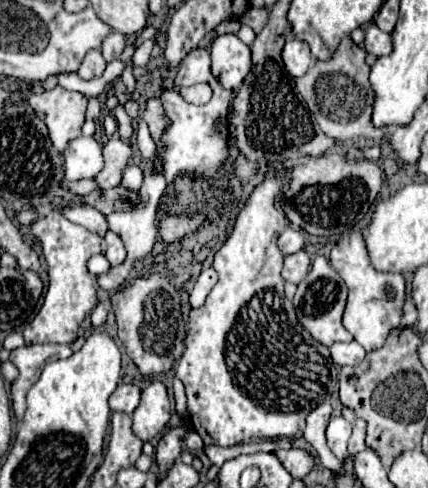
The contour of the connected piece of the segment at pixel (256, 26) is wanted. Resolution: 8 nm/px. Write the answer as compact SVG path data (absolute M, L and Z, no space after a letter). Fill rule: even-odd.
M249 8L249 10L245 12L245 16L241 18L241 22L247 24L247 26L251 26L253 32L259 34L259 32L265 28L267 18L269 18L269 12L267 12L265 8Z

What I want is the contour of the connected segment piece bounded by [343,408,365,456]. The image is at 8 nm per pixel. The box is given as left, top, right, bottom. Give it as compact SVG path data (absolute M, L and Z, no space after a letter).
M343 408L343 416L353 424L353 436L349 440L349 452L353 456L365 448L365 420L361 420L351 408Z

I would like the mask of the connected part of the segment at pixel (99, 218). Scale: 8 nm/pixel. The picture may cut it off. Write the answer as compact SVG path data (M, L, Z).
M81 204L81 206L73 206L73 208L59 208L65 212L65 216L75 222L75 224L81 224L85 228L89 228L91 232L97 232L99 236L105 236L107 232L107 220L105 216L95 210L93 206L87 206L87 204Z

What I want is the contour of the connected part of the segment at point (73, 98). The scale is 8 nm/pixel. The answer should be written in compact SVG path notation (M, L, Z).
M57 86L43 94L29 94L29 106L35 112L45 114L49 138L57 152L63 152L69 140L81 136L87 108L87 96L83 96L81 92L69 92Z

